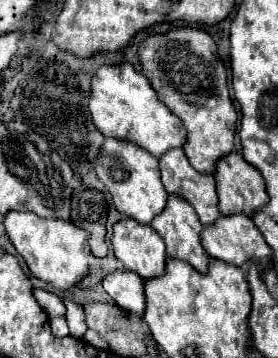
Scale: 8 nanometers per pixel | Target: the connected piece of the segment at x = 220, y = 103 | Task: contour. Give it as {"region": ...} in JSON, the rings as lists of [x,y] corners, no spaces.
{"region":[[[173,29],[165,35],[155,35],[139,47],[143,75],[149,79],[157,97],[183,121],[187,143],[183,151],[199,173],[215,173],[219,159],[235,149],[237,111],[229,97],[227,73],[217,57],[217,47],[211,35],[203,29]]]}

